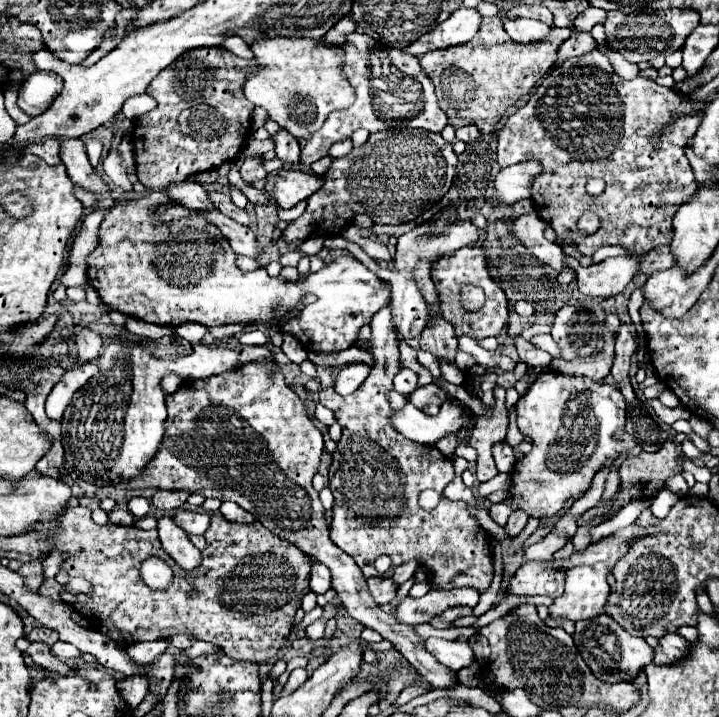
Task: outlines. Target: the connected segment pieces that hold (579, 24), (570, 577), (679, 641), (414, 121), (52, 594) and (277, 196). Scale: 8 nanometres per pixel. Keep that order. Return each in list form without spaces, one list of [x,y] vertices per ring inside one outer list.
[[[589,6],[583,14],[579,14],[579,16],[575,18],[573,28],[575,28],[575,30],[591,30],[595,24],[605,22],[605,14],[607,14],[605,10],[595,8],[595,6]]]
[[[575,566],[567,570],[565,592],[549,606],[551,616],[563,616],[573,622],[593,618],[603,612],[609,598],[607,566]]]
[[[665,634],[659,638],[659,646],[655,646],[655,664],[665,664],[665,662],[673,662],[675,658],[679,658],[679,654],[683,654],[683,650],[687,650],[687,640],[681,638],[679,634]]]
[[[351,34],[345,48],[345,74],[351,80],[351,86],[357,92],[355,102],[349,108],[333,112],[325,124],[313,132],[309,138],[299,138],[301,146],[301,162],[313,164],[315,160],[329,154],[329,148],[335,142],[343,142],[351,138],[351,134],[359,128],[369,132],[379,130],[395,130],[395,128],[425,128],[433,132],[441,132],[447,124],[447,114],[439,108],[435,86],[423,72],[419,58],[415,54],[405,52],[403,48],[393,48],[375,42],[365,34]]]
[[[47,578],[47,580],[41,584],[39,592],[41,592],[43,596],[49,596],[49,598],[55,600],[55,602],[61,602],[61,598],[59,598],[59,594],[61,594],[61,584],[57,584],[53,578]]]
[[[281,170],[275,176],[271,198],[281,208],[293,208],[297,202],[307,200],[321,184],[319,176],[303,174],[299,170]]]

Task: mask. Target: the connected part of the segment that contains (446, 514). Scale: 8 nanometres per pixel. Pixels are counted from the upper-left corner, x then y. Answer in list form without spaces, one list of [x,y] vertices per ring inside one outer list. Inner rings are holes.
[[[391,304],[373,316],[371,328],[375,368],[367,382],[349,396],[339,396],[333,388],[319,392],[319,402],[335,412],[343,428],[329,468],[329,488],[335,496],[331,540],[357,562],[365,578],[381,576],[373,562],[377,556],[387,554],[393,560],[391,568],[417,560],[429,570],[433,590],[471,586],[477,592],[485,592],[495,574],[491,538],[477,518],[469,514],[469,504],[441,498],[431,512],[419,506],[419,492],[425,488],[433,488],[443,496],[445,486],[455,478],[451,458],[443,456],[437,448],[431,454],[433,446],[419,446],[395,434],[395,428],[387,422],[391,406],[385,396],[393,388],[393,376],[401,368],[399,332],[393,324]]]

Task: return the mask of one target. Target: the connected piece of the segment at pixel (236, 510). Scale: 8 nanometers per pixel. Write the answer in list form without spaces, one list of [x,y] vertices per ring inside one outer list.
[[[223,502],[219,512],[229,520],[229,522],[239,522],[239,524],[251,524],[255,522],[255,516],[249,514],[247,510],[239,508],[235,502]]]

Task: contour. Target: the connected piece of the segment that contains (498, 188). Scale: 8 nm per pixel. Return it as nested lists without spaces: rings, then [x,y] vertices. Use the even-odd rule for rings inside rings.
[[[523,162],[501,168],[495,178],[495,192],[499,204],[515,204],[531,196],[531,178],[541,174],[539,162]]]

